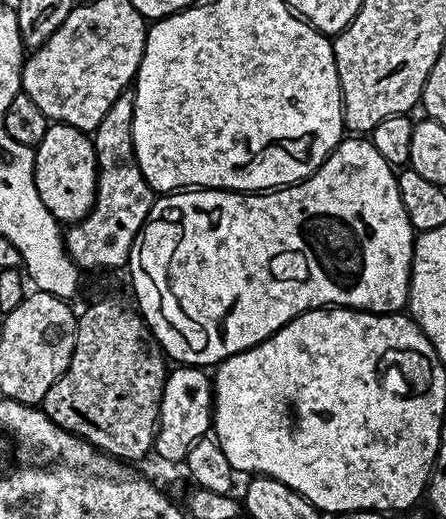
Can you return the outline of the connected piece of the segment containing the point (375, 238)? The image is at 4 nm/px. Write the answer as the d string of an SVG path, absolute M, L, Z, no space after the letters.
M348 136L337 144L336 149L332 151L332 155L329 156L309 178L305 178L303 182L295 182L293 186L281 186L267 192L237 192L234 190L214 190L211 188L185 188L179 192L168 192L163 196L157 197L155 201L153 201L150 212L148 213L148 221L145 222L144 227L140 229L140 237L132 244L132 251L128 257L126 267L126 273L132 277L132 290L136 293L136 299L134 299L135 305L138 307L144 323L148 325L148 329L152 331L154 341L160 345L161 350L164 351L165 355L167 355L171 361L173 358L173 363L183 364L185 366L199 366L201 368L215 368L219 366L220 363L225 362L230 356L234 356L243 350L254 348L260 342L265 342L270 335L281 330L291 318L296 318L308 310L347 308L350 310L369 310L371 314L395 314L403 311L408 305L408 285L410 284L410 272L412 271L414 231L410 220L406 216L406 208L402 204L402 196L398 192L396 176L397 171L389 162L382 160L382 155L378 152L378 148L374 148L374 144L367 137Z

